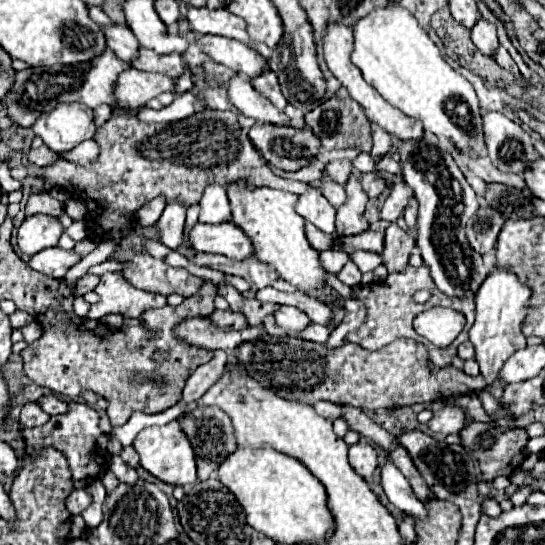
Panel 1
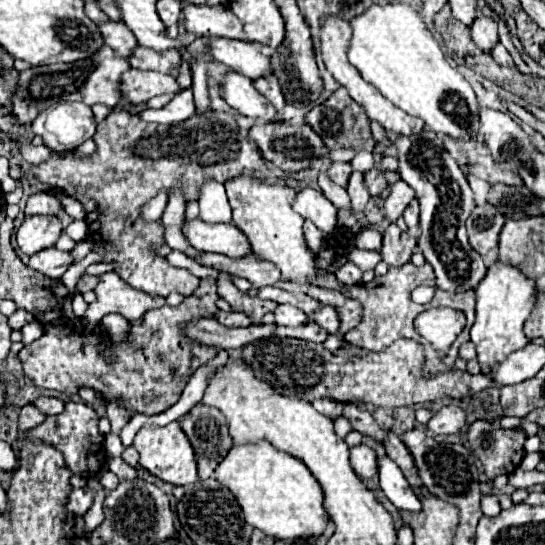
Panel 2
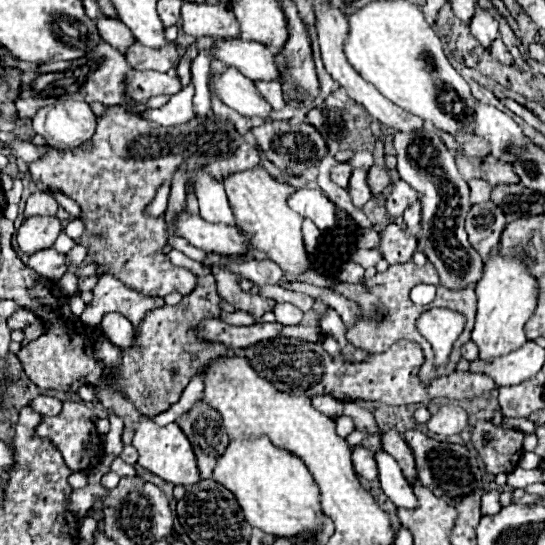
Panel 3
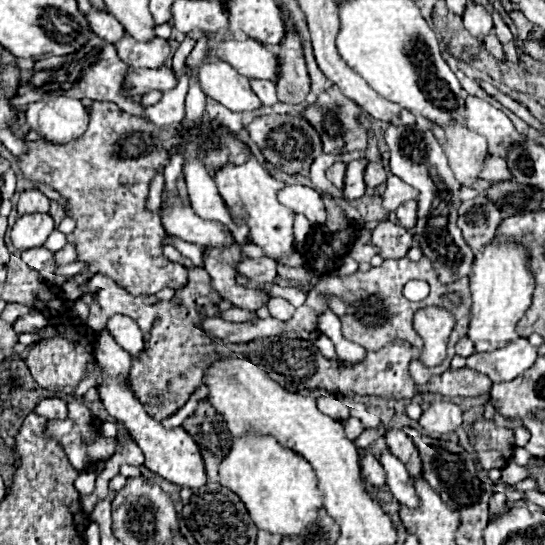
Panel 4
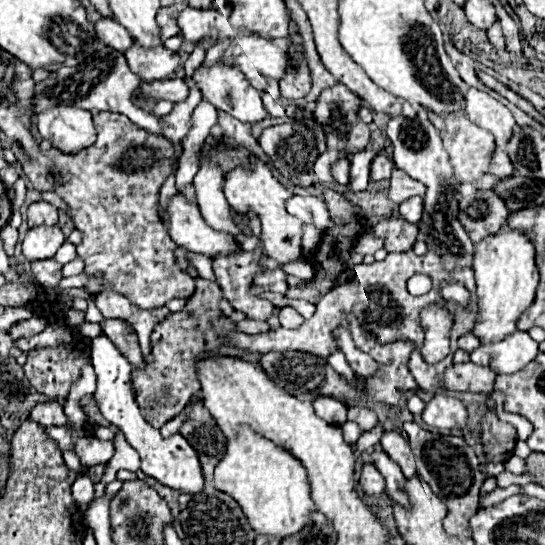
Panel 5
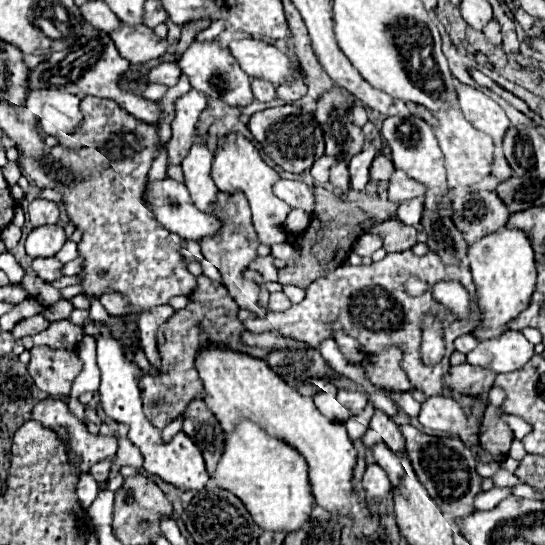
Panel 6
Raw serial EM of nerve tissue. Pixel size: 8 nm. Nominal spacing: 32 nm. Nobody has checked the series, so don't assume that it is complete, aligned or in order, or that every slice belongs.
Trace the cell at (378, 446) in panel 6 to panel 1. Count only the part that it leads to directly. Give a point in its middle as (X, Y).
(397, 488)

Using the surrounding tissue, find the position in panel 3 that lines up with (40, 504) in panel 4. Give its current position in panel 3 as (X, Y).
(33, 501)

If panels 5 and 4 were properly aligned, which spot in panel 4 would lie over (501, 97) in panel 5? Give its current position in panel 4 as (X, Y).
(498, 102)

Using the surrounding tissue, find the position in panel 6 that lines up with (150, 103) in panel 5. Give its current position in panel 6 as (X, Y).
(139, 89)

